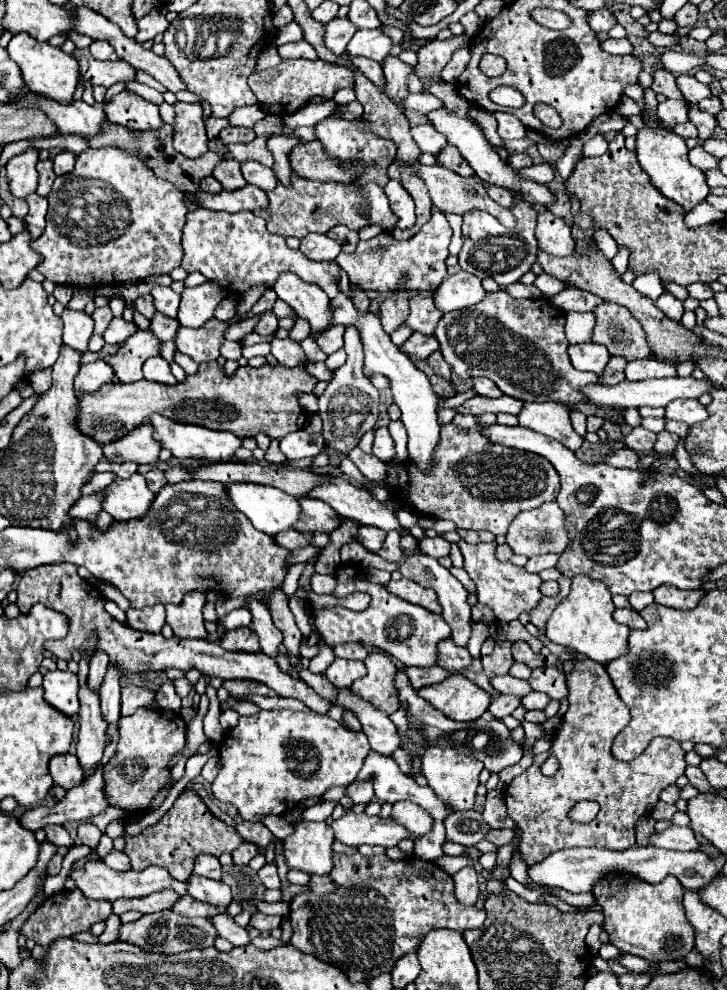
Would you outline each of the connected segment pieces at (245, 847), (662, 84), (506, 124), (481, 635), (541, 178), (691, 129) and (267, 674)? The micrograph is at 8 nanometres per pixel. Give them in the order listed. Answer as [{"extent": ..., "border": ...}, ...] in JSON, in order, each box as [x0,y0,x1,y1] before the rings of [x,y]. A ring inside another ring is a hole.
[{"extent":[232,842,260,866],"border":[[[242,842],[240,848],[236,848],[236,850],[232,852],[234,864],[238,864],[238,866],[246,866],[258,852],[260,852],[258,846],[254,846],[254,844],[250,844],[250,842]]]},{"extent":[652,72,684,100],"border":[[[656,72],[654,74],[654,82],[652,82],[652,90],[658,94],[664,94],[666,98],[674,98],[674,100],[684,100],[684,94],[680,94],[678,86],[676,86],[676,78],[670,72]]]},{"extent":[494,112,526,140],"border":[[[494,112],[494,118],[498,122],[498,134],[504,140],[512,140],[512,138],[524,138],[526,136],[526,128],[520,120],[516,120],[512,114],[508,112]]]},{"extent":[466,621,490,657],"border":[[[480,621],[474,622],[474,624],[472,625],[471,637],[466,646],[472,657],[481,657],[481,645],[486,639],[488,639],[488,637],[486,636],[490,636],[488,631],[488,625]]]},{"extent":[518,164,554,184],"border":[[[548,164],[530,166],[530,168],[524,168],[524,170],[518,170],[518,174],[522,178],[528,178],[528,180],[534,180],[534,182],[540,182],[540,184],[546,184],[554,178],[554,170]]]},{"extent":[674,120,698,140],"border":[[[686,120],[686,122],[682,122],[682,124],[676,124],[676,126],[674,126],[674,132],[676,132],[678,136],[682,136],[684,140],[698,136],[698,130],[696,130],[696,126],[694,126],[690,120]]]},{"extent":[16,564,330,714],"border":[[[50,564],[32,568],[22,574],[22,580],[18,584],[18,600],[16,606],[20,608],[20,614],[28,612],[34,604],[44,604],[52,610],[68,614],[70,620],[70,632],[64,640],[50,640],[46,650],[50,650],[56,658],[62,658],[66,662],[72,660],[72,650],[78,650],[84,654],[82,646],[90,640],[92,634],[96,634],[94,650],[104,650],[110,658],[110,662],[116,662],[116,670],[120,674],[144,674],[144,672],[166,672],[170,668],[178,670],[200,670],[202,676],[208,678],[222,678],[222,680],[254,680],[262,682],[268,688],[276,690],[278,696],[286,698],[298,698],[306,706],[310,706],[318,714],[326,714],[330,708],[330,702],[320,698],[304,680],[292,680],[290,674],[282,672],[274,658],[264,656],[262,652],[250,654],[250,652],[230,652],[224,650],[218,642],[210,640],[182,640],[182,638],[164,638],[162,634],[150,634],[150,632],[138,632],[132,630],[128,624],[118,622],[104,610],[104,596],[100,590],[94,590],[96,586],[86,582],[78,576],[78,568],[74,564]]]}]

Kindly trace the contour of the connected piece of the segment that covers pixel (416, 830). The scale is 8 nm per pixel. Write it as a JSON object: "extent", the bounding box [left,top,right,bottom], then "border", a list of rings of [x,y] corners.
{"extent":[390,802,434,838],"border":[[[396,802],[390,816],[394,818],[396,824],[404,826],[416,838],[420,838],[426,832],[430,832],[432,822],[434,822],[432,816],[426,810],[420,810],[420,806],[416,806],[412,802]]]}

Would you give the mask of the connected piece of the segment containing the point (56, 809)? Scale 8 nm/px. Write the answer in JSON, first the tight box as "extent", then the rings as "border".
{"extent":[20,770,108,832],"border":[[[102,770],[80,786],[66,792],[66,796],[56,802],[52,808],[32,808],[24,812],[20,824],[32,832],[40,830],[44,824],[66,824],[74,820],[90,820],[92,816],[104,812],[108,808],[108,794],[104,794],[104,778]]]}

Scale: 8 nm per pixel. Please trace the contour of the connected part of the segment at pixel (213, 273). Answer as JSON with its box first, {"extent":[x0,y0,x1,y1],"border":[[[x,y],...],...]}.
{"extent":[182,210,340,298],"border":[[[196,210],[186,216],[184,232],[182,232],[184,260],[182,268],[186,272],[202,272],[208,280],[220,284],[228,294],[244,296],[254,286],[274,288],[276,278],[284,272],[292,272],[306,282],[318,284],[330,298],[334,298],[340,288],[334,282],[338,276],[336,262],[314,262],[308,260],[300,250],[290,250],[282,236],[270,234],[266,230],[264,218],[254,216],[252,212],[212,212],[212,210]]]}

